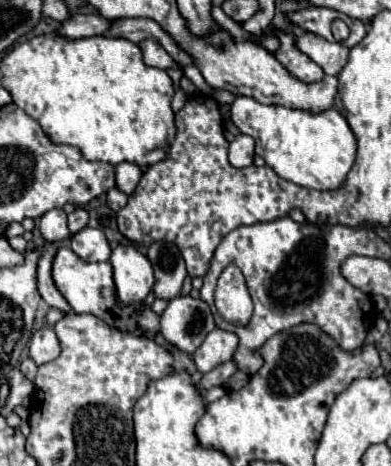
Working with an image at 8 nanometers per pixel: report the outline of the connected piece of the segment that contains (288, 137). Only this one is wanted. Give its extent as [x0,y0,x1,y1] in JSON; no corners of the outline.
[230,96,356,190]

